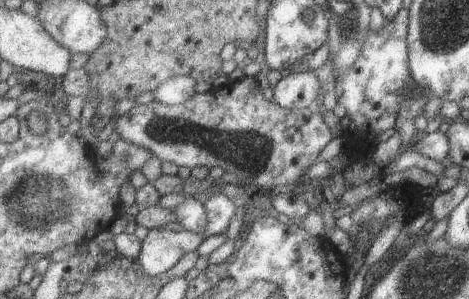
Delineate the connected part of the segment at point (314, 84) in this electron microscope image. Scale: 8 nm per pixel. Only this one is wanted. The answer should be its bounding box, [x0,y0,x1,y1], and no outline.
[272,71,322,110]

